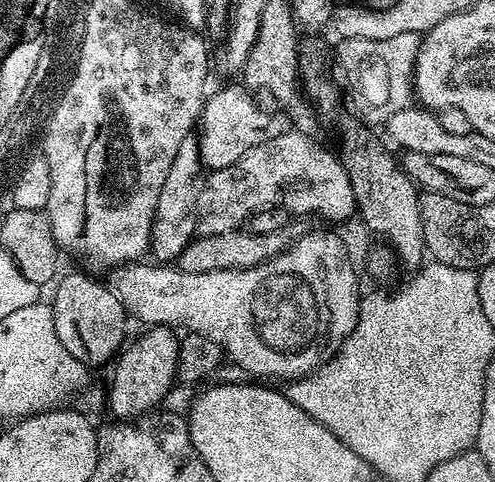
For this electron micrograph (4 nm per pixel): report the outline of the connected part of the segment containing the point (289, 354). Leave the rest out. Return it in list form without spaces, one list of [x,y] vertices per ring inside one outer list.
[[[302,232],[301,236],[281,252],[278,257],[272,257],[270,261],[265,261],[261,265],[256,265],[250,269],[228,269],[227,271],[207,271],[206,273],[184,273],[182,269],[176,267],[166,267],[164,264],[157,263],[153,265],[141,265],[145,263],[126,263],[116,270],[117,278],[111,281],[112,288],[115,290],[121,302],[124,303],[126,310],[133,313],[141,321],[146,321],[146,326],[168,325],[178,327],[182,325],[182,330],[191,333],[202,333],[207,335],[207,339],[215,339],[219,347],[223,350],[224,356],[230,362],[243,367],[254,378],[265,379],[261,377],[278,377],[281,383],[295,381],[298,378],[310,374],[313,370],[320,368],[325,362],[331,360],[339,352],[341,344],[352,333],[357,323],[357,312],[359,304],[359,294],[357,295],[357,275],[358,270],[354,268],[351,260],[348,258],[347,251],[336,232],[332,233],[309,233]]]

